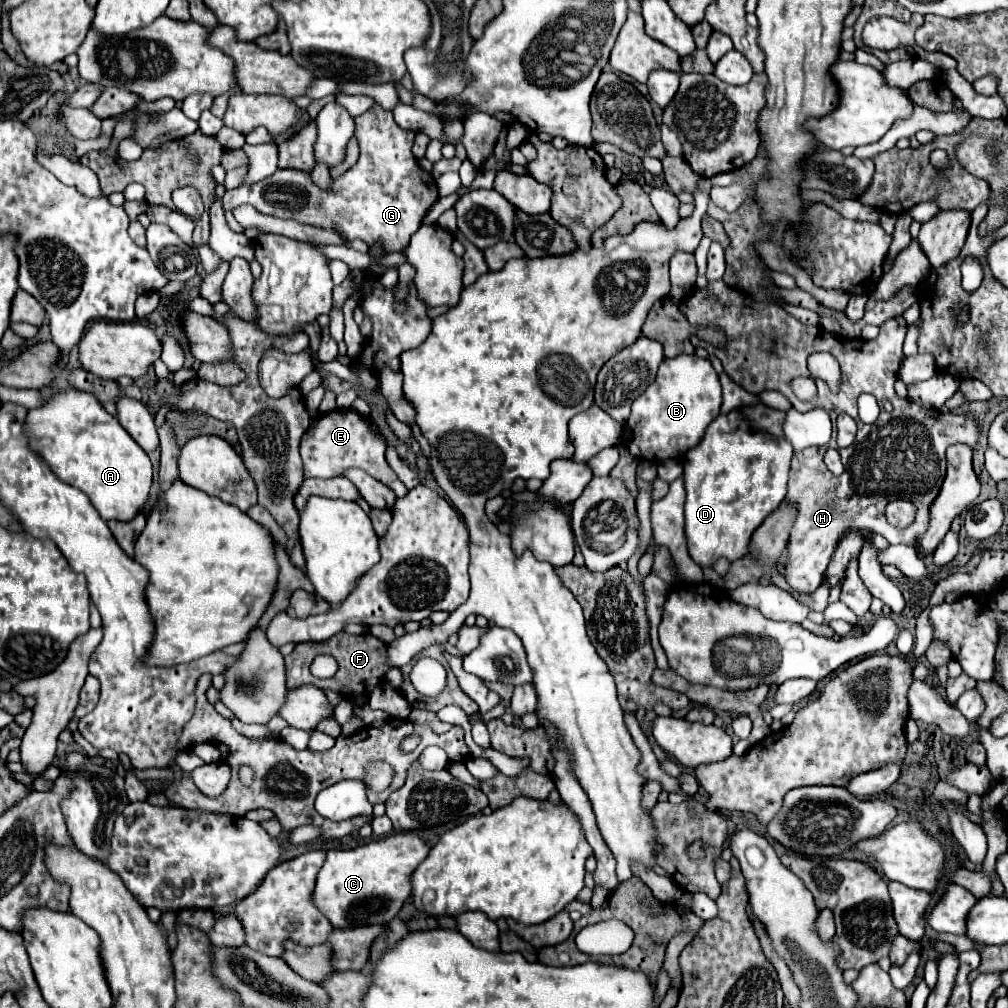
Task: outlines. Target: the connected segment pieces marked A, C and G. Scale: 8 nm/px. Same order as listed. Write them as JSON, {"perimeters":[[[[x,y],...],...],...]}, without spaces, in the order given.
{"perimeters":[[[[67,388],[57,392],[45,406],[29,410],[27,416],[29,430],[29,446],[39,452],[49,468],[67,484],[83,490],[103,520],[121,520],[131,522],[147,504],[149,490],[153,482],[153,466],[149,456],[133,442],[127,430],[117,422],[115,416],[107,414],[103,406],[93,398],[93,394],[79,392],[75,388]]],[[[391,834],[371,844],[353,850],[329,850],[325,864],[317,874],[317,884],[313,890],[313,904],[335,928],[347,926],[369,926],[369,924],[389,924],[393,916],[399,914],[401,906],[411,894],[411,872],[425,860],[429,848],[415,834]]],[[[375,104],[365,114],[354,118],[354,122],[354,136],[361,154],[353,168],[331,180],[329,188],[313,184],[311,174],[279,168],[273,176],[257,184],[227,190],[221,200],[223,210],[229,212],[241,204],[251,204],[261,214],[327,228],[339,232],[347,240],[361,238],[369,246],[381,242],[385,254],[403,252],[405,246],[409,246],[409,238],[419,230],[423,216],[439,198],[437,184],[411,152],[415,132],[401,130],[389,110]]]]}

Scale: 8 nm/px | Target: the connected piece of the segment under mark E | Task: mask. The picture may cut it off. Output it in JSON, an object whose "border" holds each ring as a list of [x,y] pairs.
{"border":[[[337,408],[329,414],[321,414],[315,428],[309,430],[301,440],[301,458],[305,478],[333,478],[341,476],[347,468],[361,468],[375,480],[387,484],[395,496],[405,496],[409,492],[385,460],[385,438],[369,426],[367,418],[359,416],[351,408]]]}

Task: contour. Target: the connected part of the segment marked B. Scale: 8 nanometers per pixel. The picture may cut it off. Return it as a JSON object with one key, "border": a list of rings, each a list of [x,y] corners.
{"border":[[[687,354],[667,358],[655,382],[633,402],[631,416],[623,426],[623,444],[639,460],[659,462],[683,456],[687,448],[697,446],[709,422],[717,418],[719,408],[721,384],[709,360]]]}

